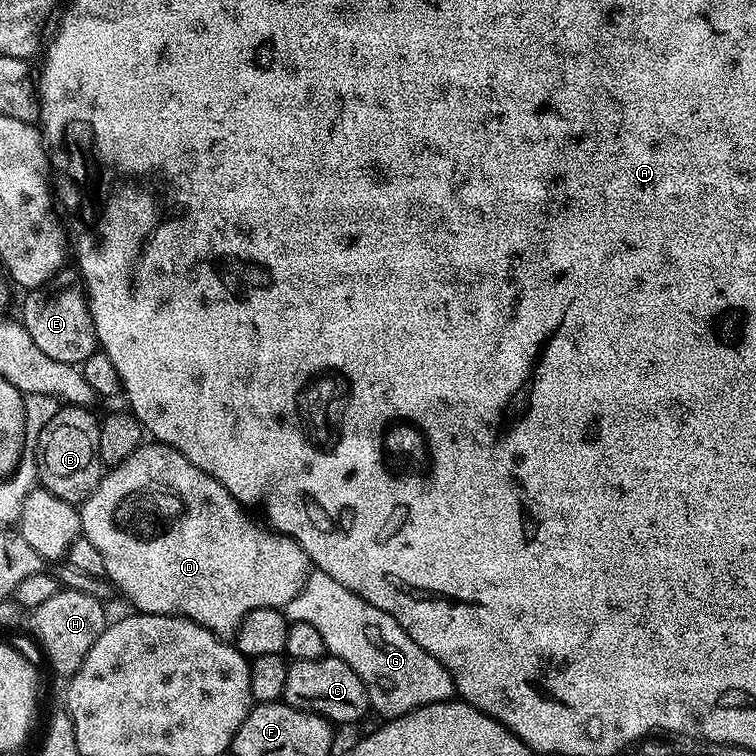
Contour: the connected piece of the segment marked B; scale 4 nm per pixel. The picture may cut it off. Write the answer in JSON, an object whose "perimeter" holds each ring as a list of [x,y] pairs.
{"perimeter":[[[76,405],[62,406],[36,440],[42,465],[38,472],[41,485],[56,497],[74,505],[83,503],[91,496],[104,473],[98,454],[99,421],[91,412]]]}

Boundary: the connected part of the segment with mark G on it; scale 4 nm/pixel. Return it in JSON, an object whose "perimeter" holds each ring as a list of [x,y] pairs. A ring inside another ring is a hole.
{"perimeter":[[[309,571],[302,590],[290,598],[282,611],[289,621],[310,622],[322,634],[325,649],[362,678],[371,711],[381,712],[381,717],[401,716],[457,695],[456,683],[442,661],[422,650],[390,614],[370,606],[358,594],[346,590],[342,582],[334,582],[330,574]]]}

